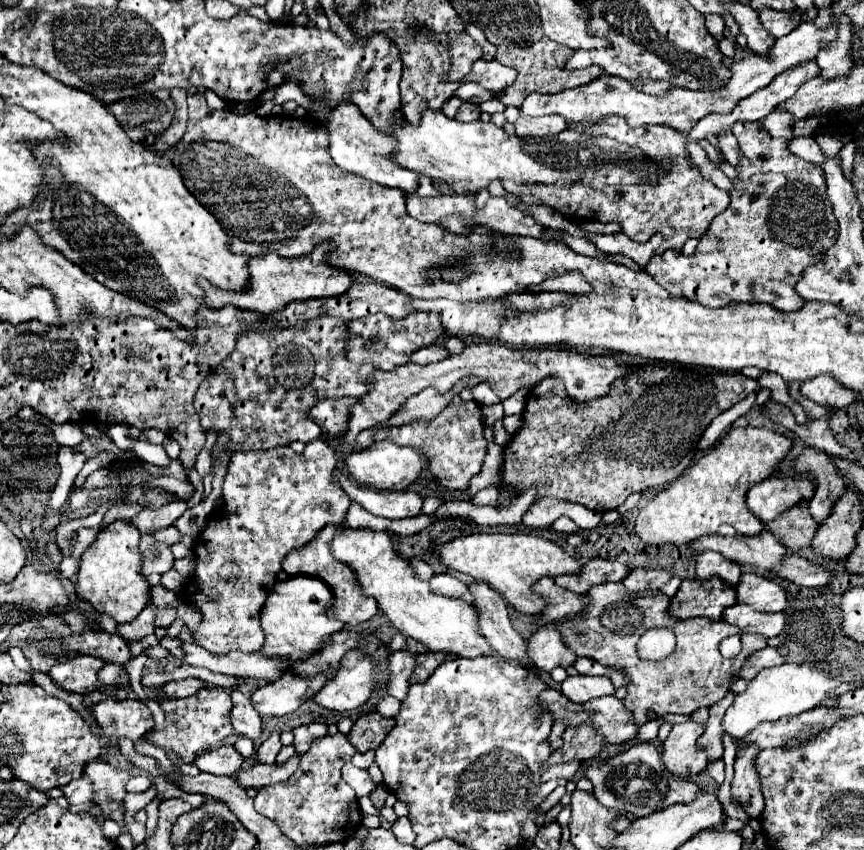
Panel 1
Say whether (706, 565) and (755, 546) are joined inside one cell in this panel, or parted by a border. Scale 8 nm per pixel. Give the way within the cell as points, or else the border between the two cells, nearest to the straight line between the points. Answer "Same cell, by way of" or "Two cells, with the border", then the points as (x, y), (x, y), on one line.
Two cells, with the border (696, 555), (702, 554), (702, 551), (715, 551), (719, 552), (719, 554), (722, 554), (725, 558), (731, 559), (733, 562), (739, 563), (741, 566)

